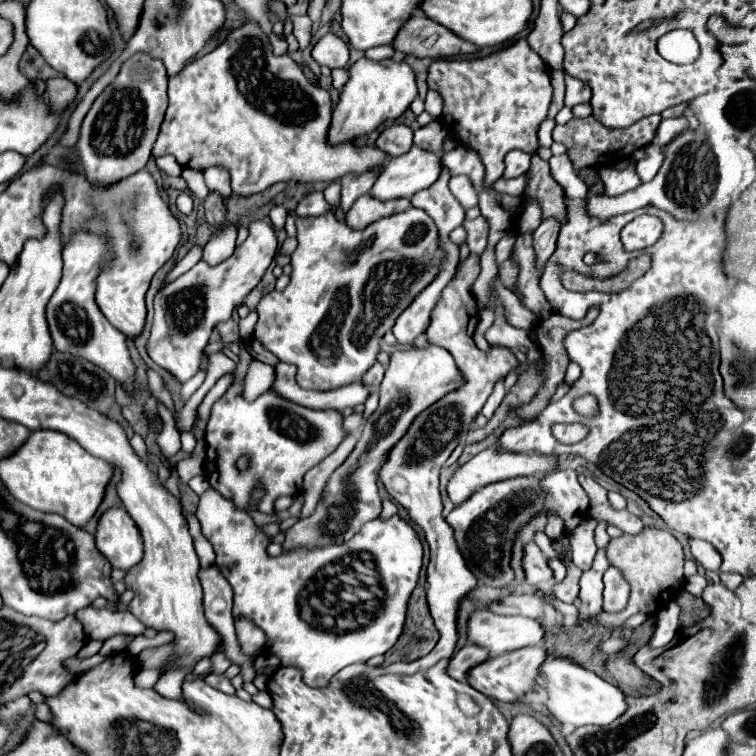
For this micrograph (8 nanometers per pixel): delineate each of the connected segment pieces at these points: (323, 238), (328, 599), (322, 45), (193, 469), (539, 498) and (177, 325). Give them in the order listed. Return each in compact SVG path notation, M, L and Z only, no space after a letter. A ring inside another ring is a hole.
M330 206L322 216L296 218L298 246L290 256L290 284L282 292L274 290L260 300L256 306L258 322L254 326L254 338L266 350L280 362L298 368L296 380L302 388L324 392L358 382L364 376L376 362L380 338L394 326L396 318L420 290L434 280L438 264L444 260L444 254L438 250L438 230L424 210L410 208L410 212L376 220L362 230L354 230L344 220L338 220L336 210L338 206Z
M208 488L200 496L196 510L202 534L216 552L216 564L234 590L234 614L252 618L268 636L268 650L282 658L282 666L296 666L304 674L308 686L328 686L330 678L342 668L366 662L376 654L386 654L400 638L406 622L406 602L410 592L418 584L422 570L424 548L416 530L398 514L390 518L374 518L362 526L362 530L346 544L332 544L312 550L282 552L276 558L266 554L268 538L254 530L252 518L234 508L232 500L226 500L216 490Z
M326 34L314 44L312 58L320 66L344 68L348 64L348 44L342 38L338 38L336 34Z
M198 438L198 444L196 444L192 456L186 458L186 460L180 460L178 466L176 466L178 476L180 476L180 480L182 480L184 484L186 484L192 476L204 474L204 456L206 456L206 442L204 442L204 438Z
M556 470L546 474L542 480L534 476L510 478L496 484L478 488L468 500L454 506L448 514L448 524L454 526L456 544L462 552L466 566L478 578L478 584L502 588L514 578L510 570L510 546L514 534L540 510L552 510L564 520L566 532L574 530L588 512L588 496L578 484L576 470Z
M252 220L250 234L240 246L236 246L234 256L216 266L200 260L192 270L166 284L154 298L154 324L146 346L148 356L158 366L172 372L182 384L192 378L200 368L202 348L206 346L214 326L228 320L234 308L238 308L244 298L258 286L274 260L276 248L278 242L274 228L262 220Z

